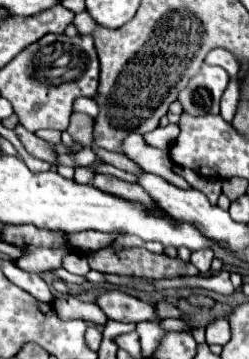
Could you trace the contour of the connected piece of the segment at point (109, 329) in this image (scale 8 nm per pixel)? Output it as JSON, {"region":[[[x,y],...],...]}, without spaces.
{"region":[[[107,321],[103,327],[103,341],[113,341],[113,337],[121,335],[121,333],[131,333],[135,331],[135,323],[119,323],[119,321]]]}

